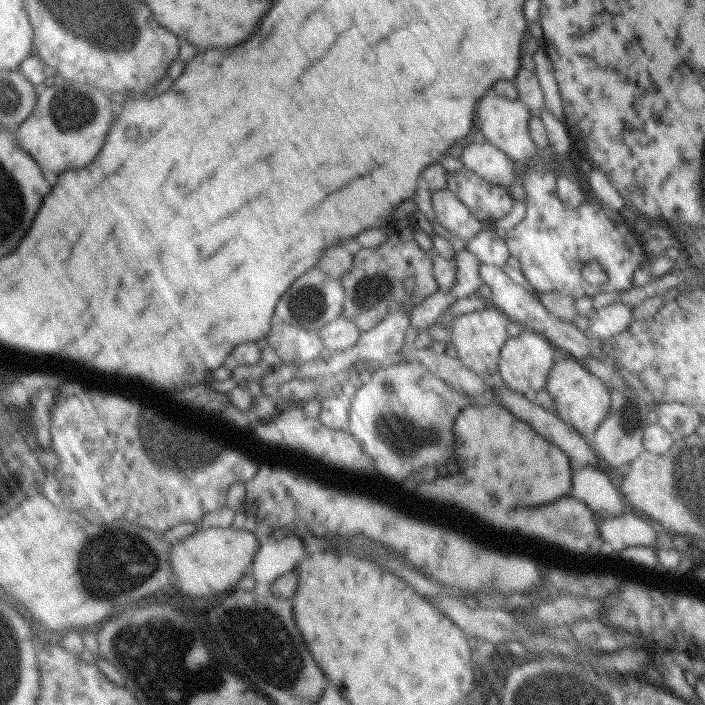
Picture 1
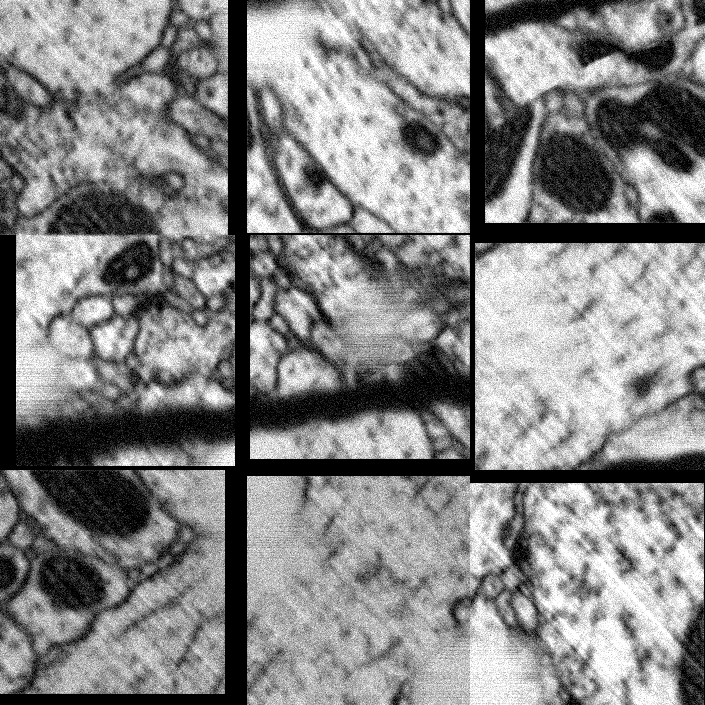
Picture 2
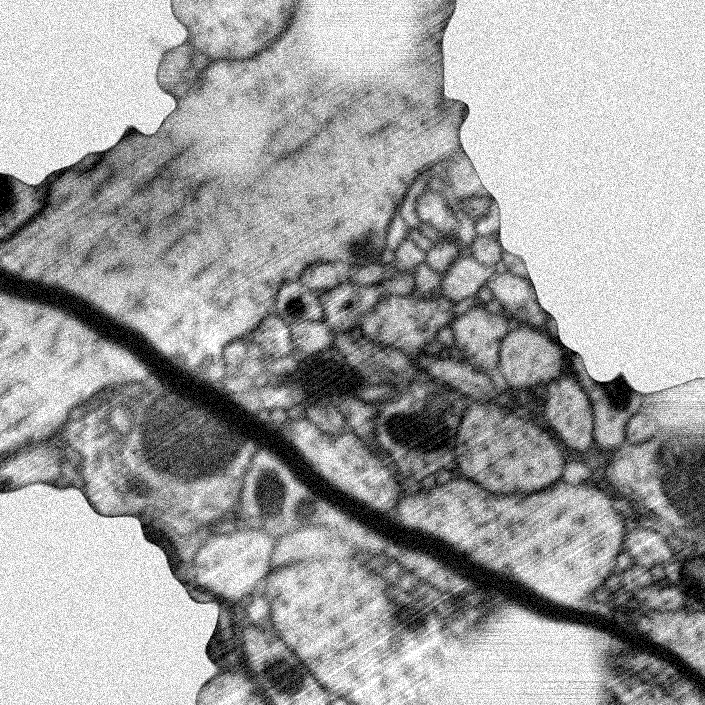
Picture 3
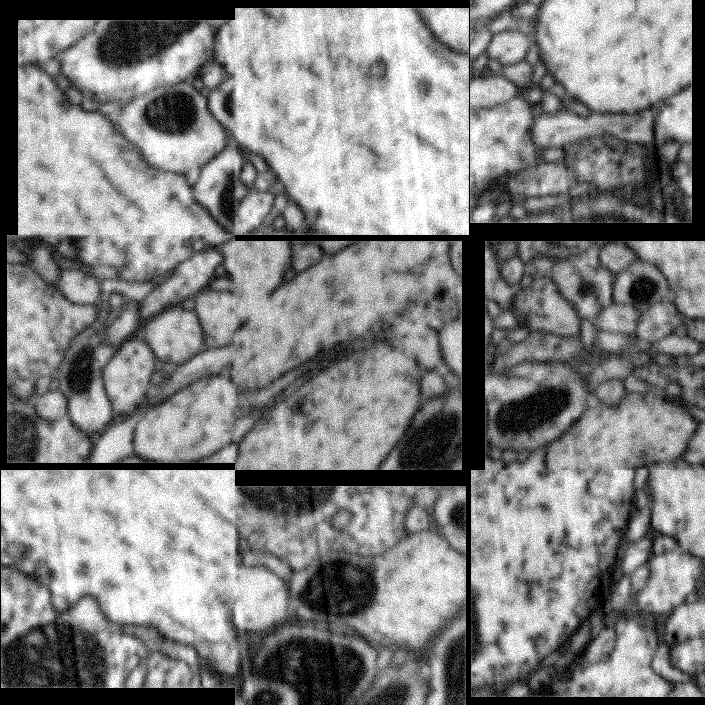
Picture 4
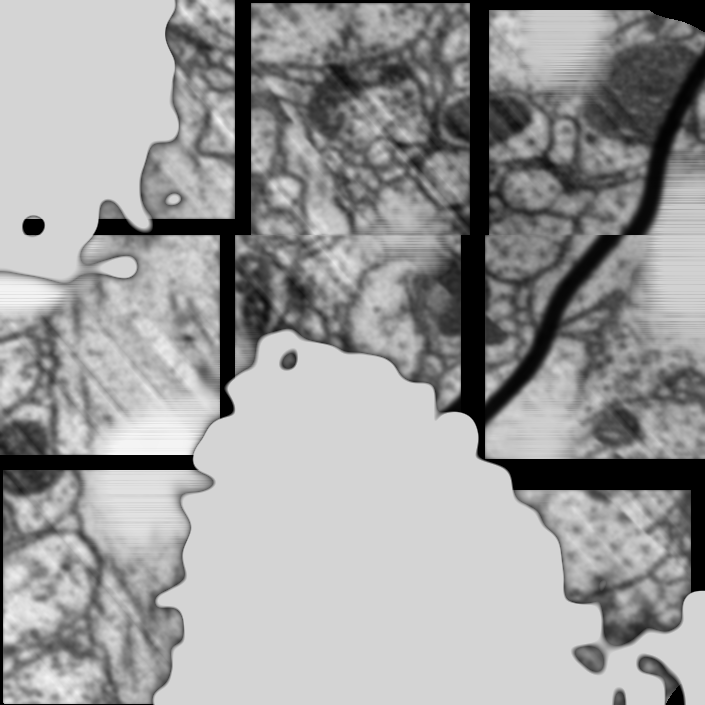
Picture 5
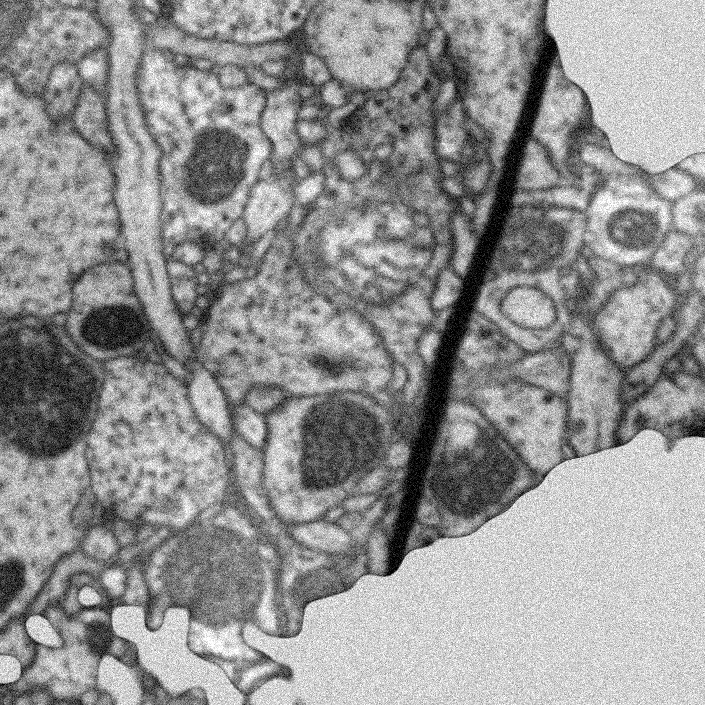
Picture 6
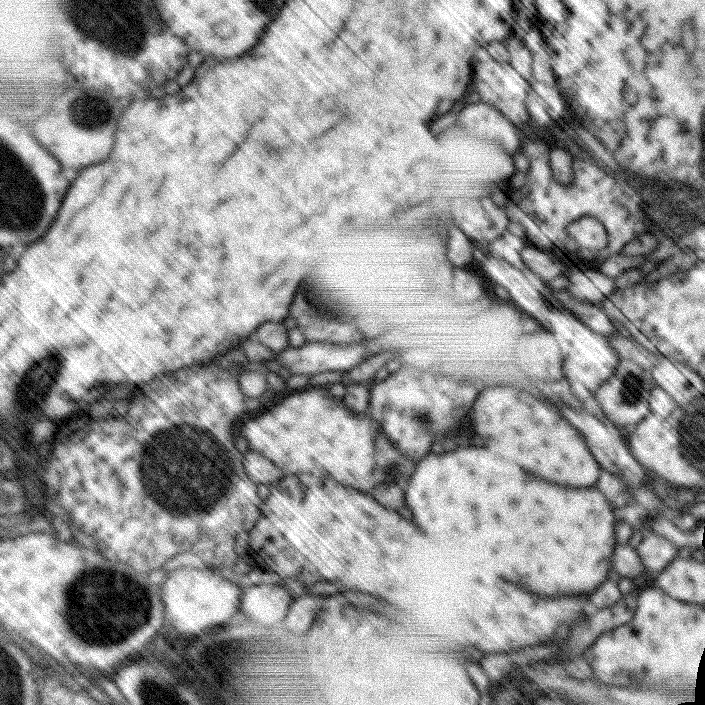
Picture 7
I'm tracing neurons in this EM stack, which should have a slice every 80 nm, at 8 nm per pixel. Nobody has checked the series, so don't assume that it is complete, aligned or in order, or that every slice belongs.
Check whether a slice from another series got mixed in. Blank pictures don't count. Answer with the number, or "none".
6

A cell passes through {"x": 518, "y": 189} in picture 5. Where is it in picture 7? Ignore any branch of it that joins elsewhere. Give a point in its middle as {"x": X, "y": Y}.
{"x": 584, "y": 356}

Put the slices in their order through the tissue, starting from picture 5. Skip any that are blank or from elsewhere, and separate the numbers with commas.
5, 2, 3, 4, 1, 7

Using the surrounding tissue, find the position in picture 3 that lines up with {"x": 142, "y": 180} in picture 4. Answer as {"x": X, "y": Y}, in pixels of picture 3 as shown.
{"x": 99, "y": 177}

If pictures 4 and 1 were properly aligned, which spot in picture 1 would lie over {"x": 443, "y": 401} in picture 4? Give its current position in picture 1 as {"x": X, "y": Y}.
{"x": 260, "y": 610}

